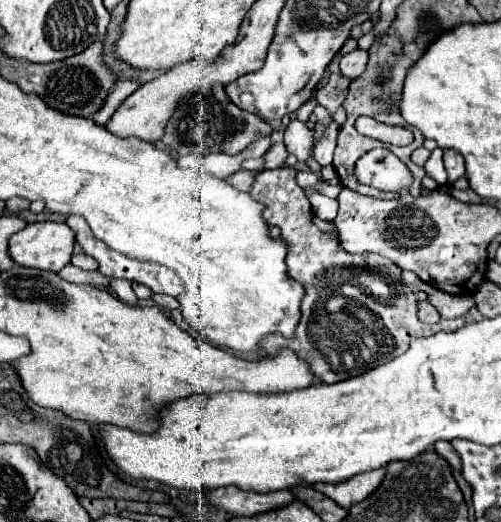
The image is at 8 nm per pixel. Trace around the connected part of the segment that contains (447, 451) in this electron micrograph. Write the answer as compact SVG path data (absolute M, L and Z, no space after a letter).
M437 442L435 444L435 450L457 470L457 472L461 472L461 458L459 458L459 454L455 452L455 448L451 446L451 442Z

